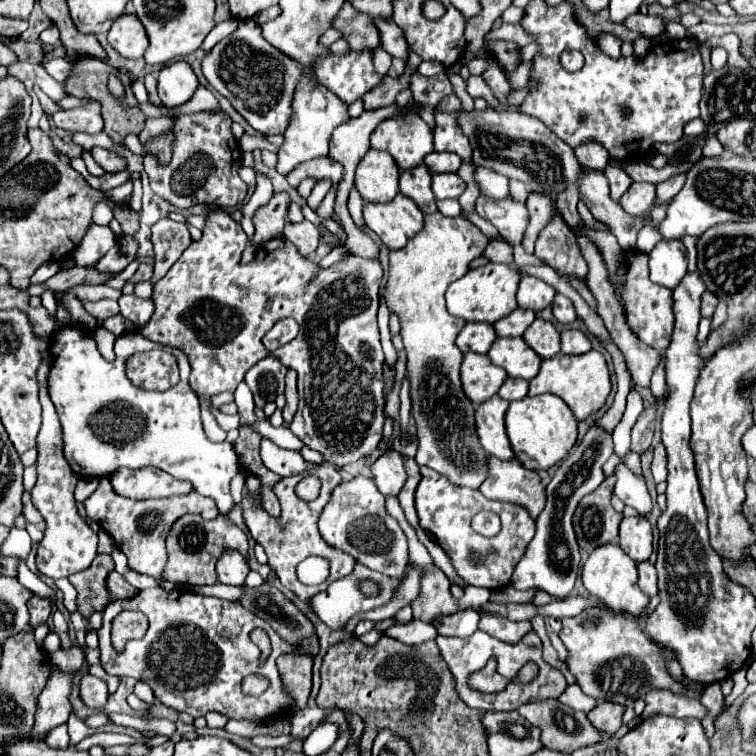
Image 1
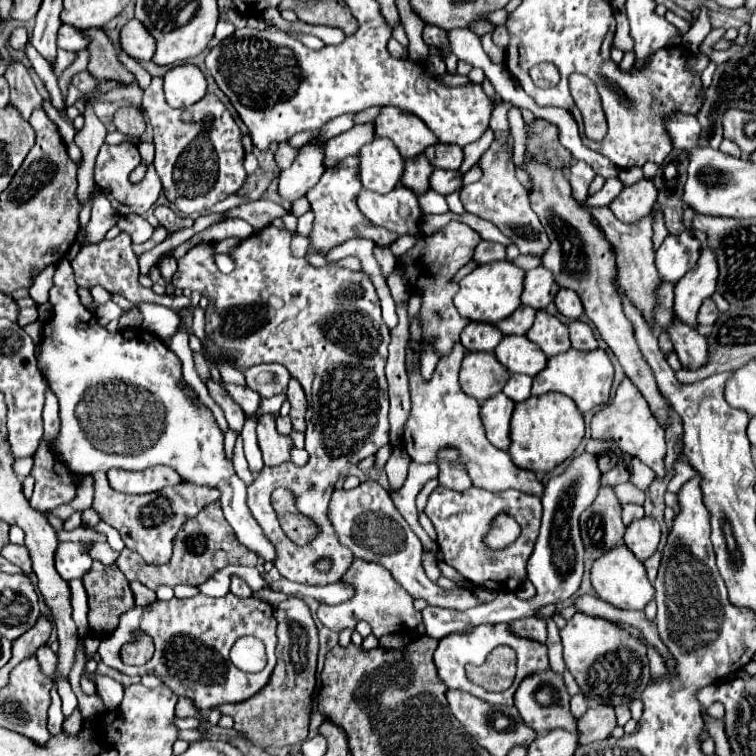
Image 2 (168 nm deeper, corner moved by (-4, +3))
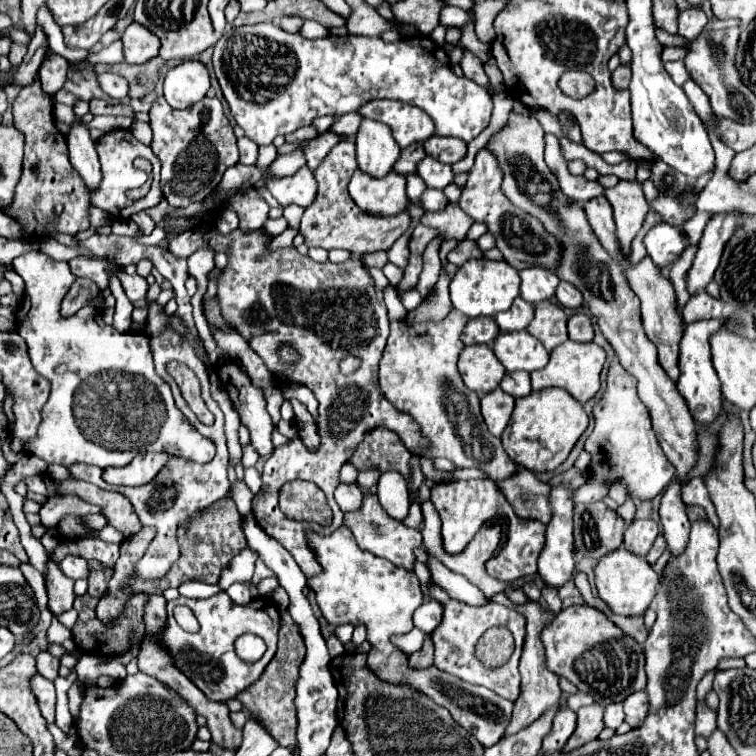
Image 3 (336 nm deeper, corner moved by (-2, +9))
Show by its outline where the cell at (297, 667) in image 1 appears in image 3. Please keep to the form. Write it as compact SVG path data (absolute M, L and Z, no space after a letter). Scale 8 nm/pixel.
M283 612L281 616L281 630L279 630L279 646L275 658L269 662L261 678L249 686L249 690L243 690L237 700L243 704L245 712L255 718L261 726L267 728L267 732L279 742L279 746L295 746L297 740L297 718L295 718L295 684L299 678L299 666L305 660L305 642L301 638L299 626L293 622L289 612Z

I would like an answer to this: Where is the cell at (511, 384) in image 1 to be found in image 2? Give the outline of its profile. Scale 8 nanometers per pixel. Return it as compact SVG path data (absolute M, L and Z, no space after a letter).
M511 374L509 382L503 388L503 394L509 396L513 402L523 402L531 396L531 376Z

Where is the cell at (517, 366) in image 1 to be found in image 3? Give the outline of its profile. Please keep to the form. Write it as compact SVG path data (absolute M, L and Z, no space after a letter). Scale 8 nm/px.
M527 330L499 334L493 342L493 352L507 372L541 370L549 360L549 352Z

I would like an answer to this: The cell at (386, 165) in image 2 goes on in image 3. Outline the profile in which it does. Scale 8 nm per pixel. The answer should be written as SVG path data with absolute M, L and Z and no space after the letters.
M369 118L361 122L361 128L355 136L355 146L359 168L373 178L387 176L401 156L401 148L393 138L393 130Z

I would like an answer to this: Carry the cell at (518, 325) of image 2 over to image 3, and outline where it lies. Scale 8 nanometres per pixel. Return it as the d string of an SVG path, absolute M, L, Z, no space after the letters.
M515 298L513 306L501 314L495 316L501 332L513 332L513 330L525 330L529 322L533 320L533 304L525 302L523 298Z

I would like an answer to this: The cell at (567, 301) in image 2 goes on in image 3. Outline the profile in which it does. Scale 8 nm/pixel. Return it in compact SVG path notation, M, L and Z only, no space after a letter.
M559 282L559 286L557 286L557 300L559 300L561 306L571 308L571 310L577 310L577 308L583 306L581 292L569 282Z

